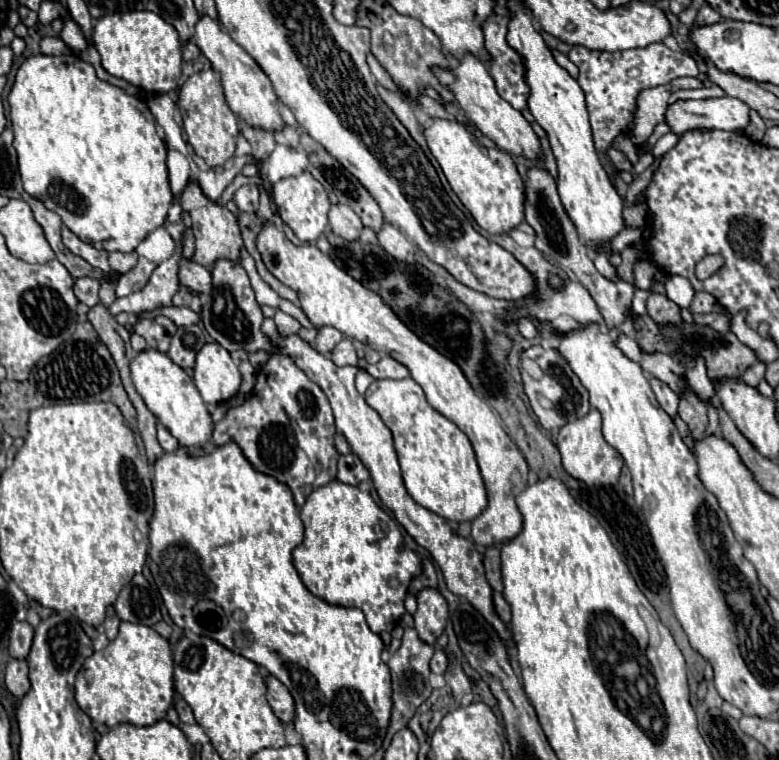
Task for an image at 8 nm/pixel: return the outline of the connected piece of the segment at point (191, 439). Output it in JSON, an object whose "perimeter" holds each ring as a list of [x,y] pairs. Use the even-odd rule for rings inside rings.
{"perimeter":[[[154,348],[138,352],[130,360],[130,378],[138,394],[146,402],[148,410],[172,432],[172,436],[178,438],[182,446],[200,450],[210,442],[210,434],[214,428],[210,412],[202,396],[198,394],[192,378],[178,364],[174,364],[166,352],[158,352]]]}

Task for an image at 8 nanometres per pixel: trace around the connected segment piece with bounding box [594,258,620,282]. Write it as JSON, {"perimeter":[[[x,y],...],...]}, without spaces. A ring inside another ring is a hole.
{"perimeter":[[[594,258],[594,264],[596,264],[596,270],[598,270],[604,278],[608,278],[608,280],[612,280],[612,282],[618,282],[618,280],[620,280],[618,274],[614,272],[612,264],[608,262],[608,258]]]}

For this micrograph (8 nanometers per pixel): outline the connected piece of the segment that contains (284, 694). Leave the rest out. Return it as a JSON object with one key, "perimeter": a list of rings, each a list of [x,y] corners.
{"perimeter":[[[268,676],[266,678],[266,686],[268,686],[268,702],[274,710],[274,714],[284,722],[284,724],[290,724],[294,722],[294,716],[296,716],[296,708],[294,708],[294,700],[292,700],[292,694],[288,692],[288,688],[274,676]]]}

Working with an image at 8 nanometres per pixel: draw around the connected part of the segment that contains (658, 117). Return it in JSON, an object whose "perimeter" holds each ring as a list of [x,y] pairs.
{"perimeter":[[[676,78],[666,86],[656,86],[654,90],[644,90],[638,96],[638,118],[634,120],[634,130],[630,132],[630,140],[634,144],[644,144],[654,128],[664,122],[668,96],[682,88],[700,88],[702,80],[698,78]]]}

